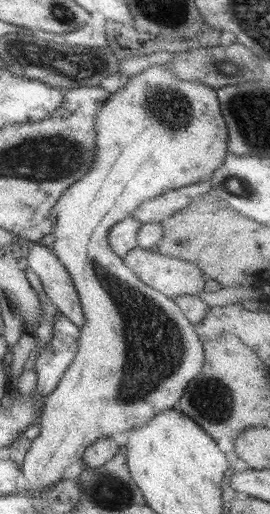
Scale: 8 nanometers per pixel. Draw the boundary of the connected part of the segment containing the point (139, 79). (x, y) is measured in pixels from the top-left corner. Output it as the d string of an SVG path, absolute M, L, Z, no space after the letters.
M163 64L147 67L147 69L143 69L141 73L129 76L127 83L125 83L121 89L111 94L111 97L107 97L107 101L97 109L93 123L96 137L96 157L92 163L91 170L87 171L87 174L82 179L79 179L78 182L61 193L58 201L53 205L49 213L51 234L53 234L54 237L54 242L50 249L55 256L57 256L61 265L67 270L72 280L74 289L77 291L79 297L79 305L81 305L83 317L85 317L85 324L83 324L79 330L77 353L75 357L71 360L71 364L67 366L65 372L63 372L63 376L61 376L61 379L57 382L55 389L44 397L43 411L40 413L40 419L37 424L37 427L40 428L39 434L35 439L30 440L29 449L25 452L20 467L21 481L18 490L25 490L25 492L47 490L47 488L51 488L53 484L61 481L67 466L77 461L77 459L81 459L83 450L85 450L87 446L90 446L91 443L95 442L95 440L101 437L111 437L111 435L116 432L127 433L127 431L133 428L143 427L151 416L171 409L179 401L181 395L183 395L187 383L201 371L201 365L203 365L204 361L202 341L197 337L193 329L193 324L187 321L187 318L183 315L183 312L172 298L144 285L137 279L129 267L125 265L123 259L117 257L117 255L111 251L111 247L109 247L109 243L107 243L107 232L109 232L109 228L115 225L115 223L130 216L130 213L137 208L137 205L146 201L146 199L151 199L153 196L157 196L161 194L161 192L169 189L185 187L191 183L208 180L215 172L215 169L218 169L222 165L225 157L228 155L226 149L228 137L225 123L223 123L223 119L221 119L220 105L216 96L216 90L199 81L183 81L183 79L177 79L177 77L171 75L171 71L169 71L167 67L164 67Z

